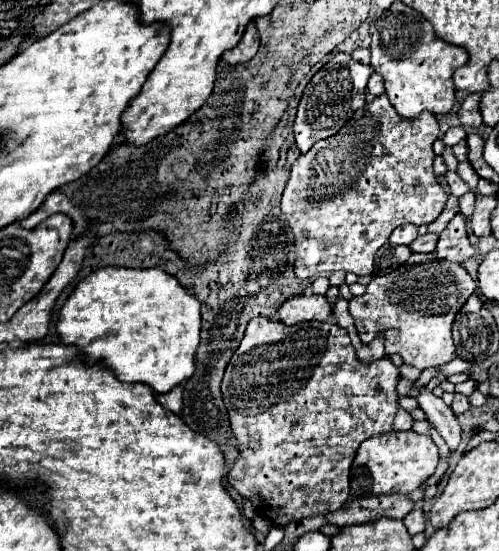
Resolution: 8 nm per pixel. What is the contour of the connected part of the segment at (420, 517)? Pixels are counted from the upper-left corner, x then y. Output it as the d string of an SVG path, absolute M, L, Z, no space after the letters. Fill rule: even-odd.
M416 507L412 513L408 513L408 515L402 519L402 523L406 525L406 529L408 529L410 535L422 533L422 531L424 531L424 513Z

